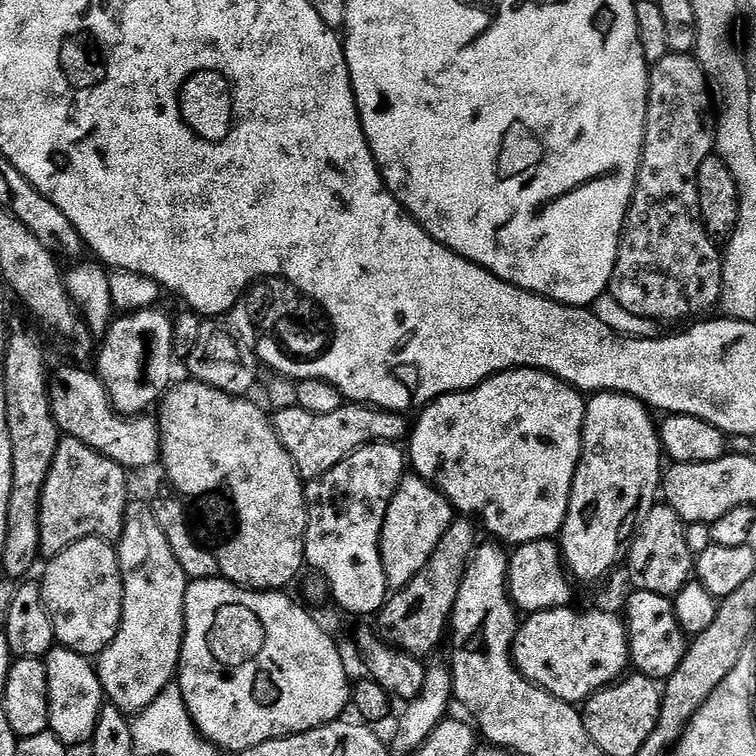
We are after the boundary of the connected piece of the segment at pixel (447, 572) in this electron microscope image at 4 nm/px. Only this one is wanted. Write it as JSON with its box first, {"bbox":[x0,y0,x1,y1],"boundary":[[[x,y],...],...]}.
{"bbox":[378,518,478,658],"boundary":[[[456,518],[442,534],[442,542],[430,554],[430,562],[406,587],[393,591],[378,613],[378,628],[391,643],[409,656],[425,658],[444,638],[444,631],[449,631],[452,611],[461,599],[464,587],[464,575],[468,573],[468,564],[478,547],[476,528],[471,519]]]}

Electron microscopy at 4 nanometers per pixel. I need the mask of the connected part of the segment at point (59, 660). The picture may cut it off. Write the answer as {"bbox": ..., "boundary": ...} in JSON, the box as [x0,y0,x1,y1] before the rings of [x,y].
{"bbox":[46,646,106,746],"boundary":[[[56,646],[48,653],[46,663],[48,666],[48,697],[50,698],[49,729],[66,746],[87,745],[96,729],[100,710],[106,703],[93,661],[74,650]]]}

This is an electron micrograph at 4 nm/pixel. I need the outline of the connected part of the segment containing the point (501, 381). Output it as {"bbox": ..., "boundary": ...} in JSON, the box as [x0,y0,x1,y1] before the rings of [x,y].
{"bbox":[406,368,586,546],"boundary":[[[513,368],[511,372],[500,372],[489,380],[484,380],[476,388],[467,392],[451,392],[445,396],[439,396],[427,405],[419,413],[420,416],[410,428],[410,435],[406,440],[406,456],[410,461],[410,468],[415,475],[427,480],[429,484],[436,485],[449,502],[453,509],[460,514],[472,514],[477,512],[484,518],[484,524],[493,532],[497,541],[505,545],[519,546],[538,542],[539,540],[550,540],[559,537],[560,531],[568,517],[568,507],[572,497],[572,483],[576,477],[576,468],[580,464],[580,452],[584,449],[584,409],[586,400],[577,389],[573,388],[557,376],[551,376],[549,372],[541,372],[538,368]]]}

